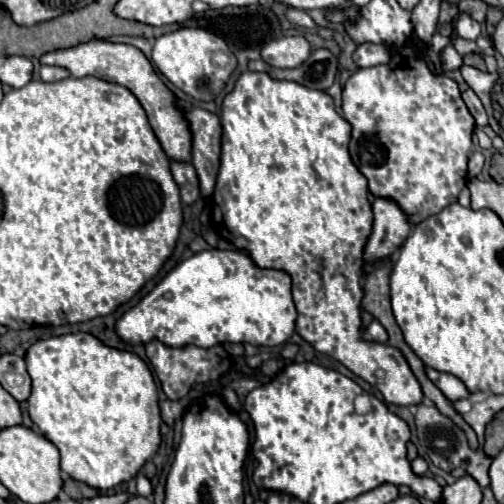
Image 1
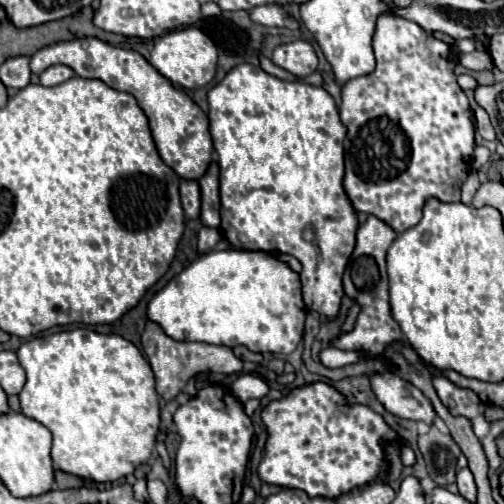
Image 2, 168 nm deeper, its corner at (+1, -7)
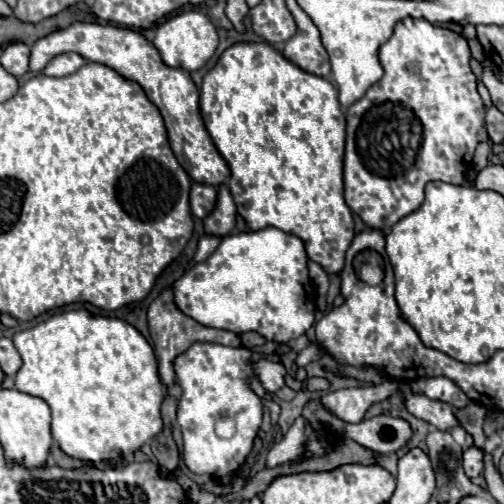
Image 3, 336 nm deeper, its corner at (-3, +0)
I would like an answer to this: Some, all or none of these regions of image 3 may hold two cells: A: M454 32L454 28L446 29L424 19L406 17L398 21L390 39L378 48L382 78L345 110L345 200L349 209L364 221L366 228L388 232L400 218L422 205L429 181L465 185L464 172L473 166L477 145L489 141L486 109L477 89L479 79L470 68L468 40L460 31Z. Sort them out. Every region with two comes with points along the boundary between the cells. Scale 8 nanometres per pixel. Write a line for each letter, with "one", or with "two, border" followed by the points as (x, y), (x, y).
A: one

